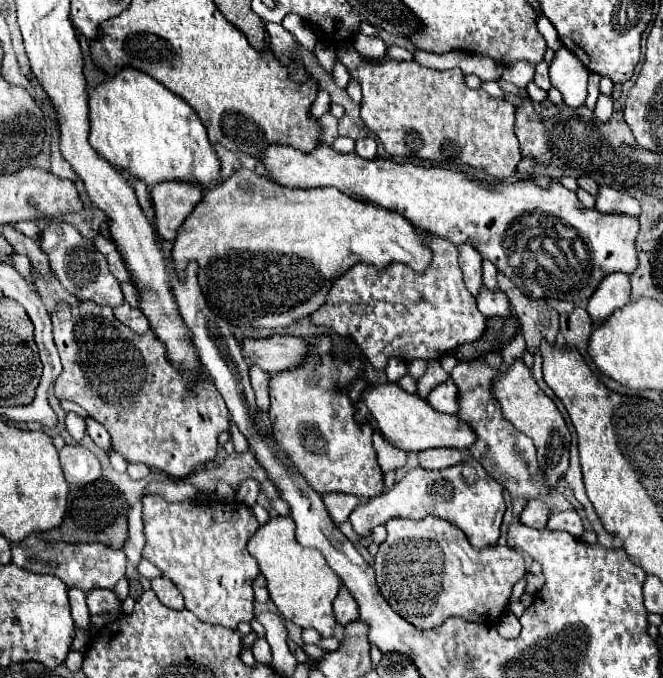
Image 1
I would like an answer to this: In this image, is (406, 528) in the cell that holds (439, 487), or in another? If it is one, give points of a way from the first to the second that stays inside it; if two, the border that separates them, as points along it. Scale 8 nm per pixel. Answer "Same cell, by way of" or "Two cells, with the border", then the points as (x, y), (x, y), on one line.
Two cells, with the border (385, 525), (388, 521), (395, 518), (420, 520), (428, 515), (435, 515), (459, 527), (474, 547), (482, 548), (496, 544)

